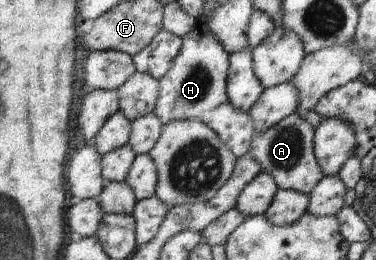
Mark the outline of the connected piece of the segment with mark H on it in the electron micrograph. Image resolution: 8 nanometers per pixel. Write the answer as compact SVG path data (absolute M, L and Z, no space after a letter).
M195 18L196 26L192 32L182 39L182 48L174 58L174 64L166 76L159 80L158 100L154 114L162 124L174 120L198 119L210 126L222 142L228 146L230 152L238 159L249 154L251 140L254 135L254 124L248 113L236 110L228 100L226 80L229 68L229 54L218 38L210 32L206 20Z

